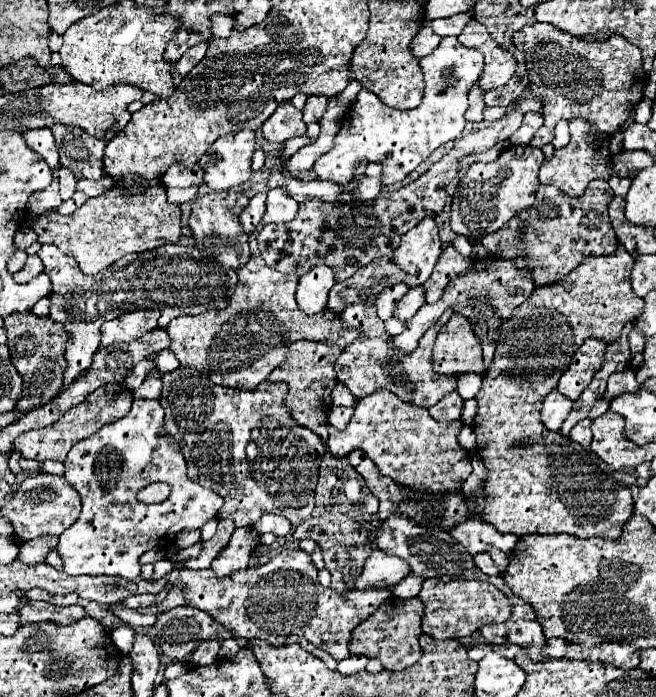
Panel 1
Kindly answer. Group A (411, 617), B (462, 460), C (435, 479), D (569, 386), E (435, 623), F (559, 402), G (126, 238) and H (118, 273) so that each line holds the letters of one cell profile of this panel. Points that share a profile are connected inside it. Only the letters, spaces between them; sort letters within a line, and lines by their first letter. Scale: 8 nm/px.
A
B C
D
E
F
G
H

